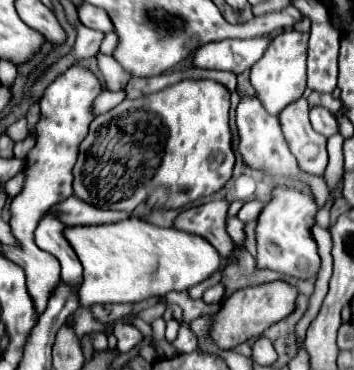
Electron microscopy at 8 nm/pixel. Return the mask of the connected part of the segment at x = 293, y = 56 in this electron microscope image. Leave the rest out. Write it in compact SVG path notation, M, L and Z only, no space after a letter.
M297 30L287 32L287 56L281 56L281 42L271 42L267 46L267 52L257 60L251 68L251 84L255 92L259 94L259 100L271 114L279 114L287 104L301 98L305 90L305 58L308 49L307 34L301 34Z

